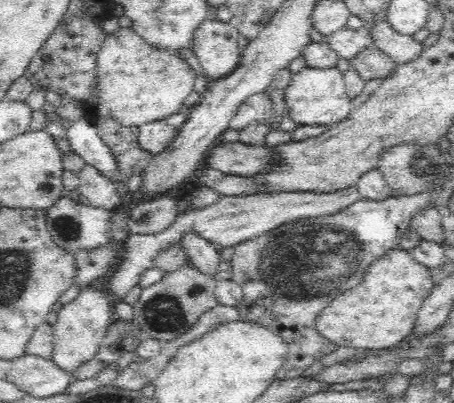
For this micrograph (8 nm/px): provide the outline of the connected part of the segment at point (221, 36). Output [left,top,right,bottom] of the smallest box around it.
[193,16,242,80]

